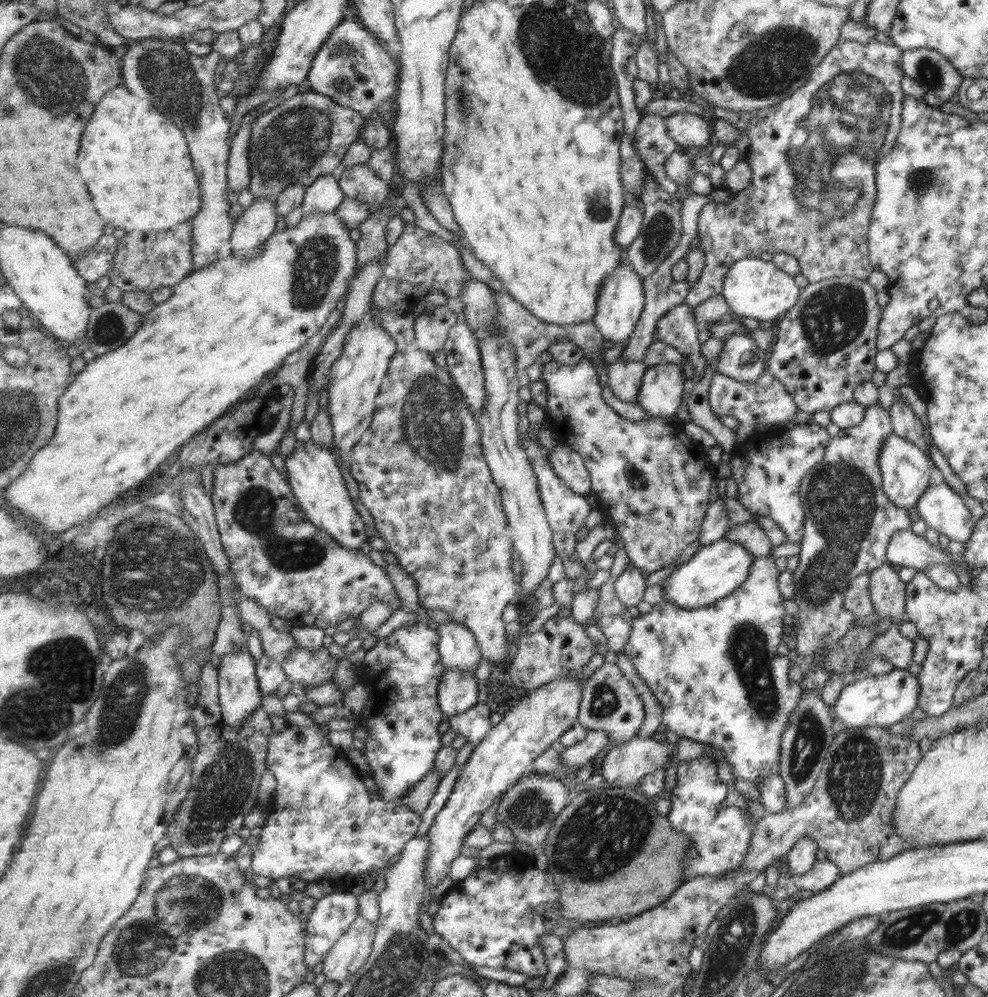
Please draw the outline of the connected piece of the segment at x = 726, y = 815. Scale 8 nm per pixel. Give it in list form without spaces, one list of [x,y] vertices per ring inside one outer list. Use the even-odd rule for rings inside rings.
[[[707,755],[691,760],[691,762],[678,762],[674,766],[676,785],[670,795],[671,808],[668,812],[669,821],[676,832],[684,832],[692,838],[692,847],[688,850],[688,859],[684,862],[684,876],[690,881],[697,876],[721,876],[736,870],[742,864],[742,860],[748,854],[750,839],[752,838],[753,822],[749,822],[735,806],[717,808],[715,804],[721,804],[725,798],[725,786],[717,780],[715,774],[715,763],[709,762]]]

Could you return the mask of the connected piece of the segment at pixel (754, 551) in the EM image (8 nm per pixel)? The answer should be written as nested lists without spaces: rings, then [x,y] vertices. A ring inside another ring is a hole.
[[[747,521],[739,525],[730,525],[724,534],[724,539],[744,546],[753,558],[767,558],[772,549],[769,546],[766,534],[755,521]]]

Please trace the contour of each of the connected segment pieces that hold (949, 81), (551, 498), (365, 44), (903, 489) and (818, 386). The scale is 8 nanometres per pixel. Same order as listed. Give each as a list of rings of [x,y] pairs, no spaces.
[[[928,48],[900,51],[900,64],[902,75],[944,102],[950,102],[963,80],[944,56]]]
[[[533,430],[529,431],[529,436],[533,438],[533,441],[531,439],[523,439],[522,437],[522,443],[532,460],[536,475],[539,477],[542,500],[544,501],[545,510],[548,513],[550,527],[553,529],[557,557],[561,560],[569,559],[569,556],[575,552],[575,546],[577,546],[577,532],[581,530],[581,526],[585,524],[587,516],[591,514],[591,510],[594,508],[589,506],[585,495],[577,494],[557,476],[550,463],[548,451],[543,451],[541,444],[537,442],[537,437],[535,437],[537,432]]]
[[[357,17],[343,19],[314,58],[311,74],[307,76],[309,90],[331,97],[339,105],[360,112],[367,119],[372,117],[371,112],[397,94],[401,74],[397,57],[394,53],[387,54],[375,34],[365,30]]]
[[[893,433],[882,440],[877,466],[881,475],[881,490],[897,508],[908,509],[914,506],[927,485],[939,478],[933,463],[925,456],[921,447]]]
[[[835,276],[809,283],[799,291],[795,304],[775,321],[777,334],[767,352],[765,372],[780,381],[798,410],[808,413],[819,410],[829,412],[838,404],[853,401],[853,389],[870,380],[875,371],[874,356],[878,351],[876,328],[882,309],[875,302],[875,293],[867,281],[850,276]]]

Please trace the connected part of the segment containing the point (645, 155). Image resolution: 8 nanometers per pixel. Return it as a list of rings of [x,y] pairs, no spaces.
[[[647,114],[637,130],[637,142],[633,145],[641,160],[652,170],[657,182],[669,195],[677,198],[679,186],[666,173],[667,159],[682,147],[669,135],[665,116]]]

